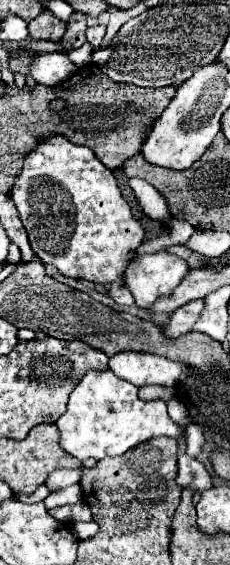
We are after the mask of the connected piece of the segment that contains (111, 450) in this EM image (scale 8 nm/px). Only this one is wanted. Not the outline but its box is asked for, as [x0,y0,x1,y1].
[56,370,204,460]

